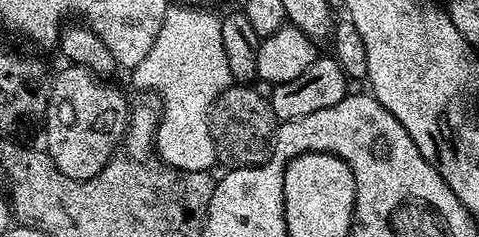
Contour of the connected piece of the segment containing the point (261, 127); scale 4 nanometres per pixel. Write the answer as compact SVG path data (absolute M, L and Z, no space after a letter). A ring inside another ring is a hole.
M248 83L233 84L212 105L210 132L216 144L217 162L228 169L249 169L268 159L278 128L272 102L262 99Z

